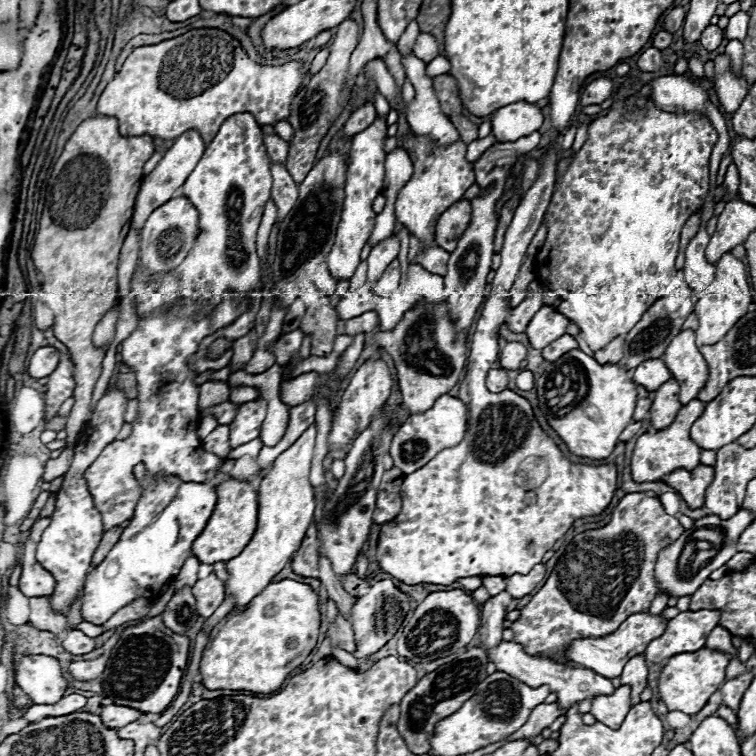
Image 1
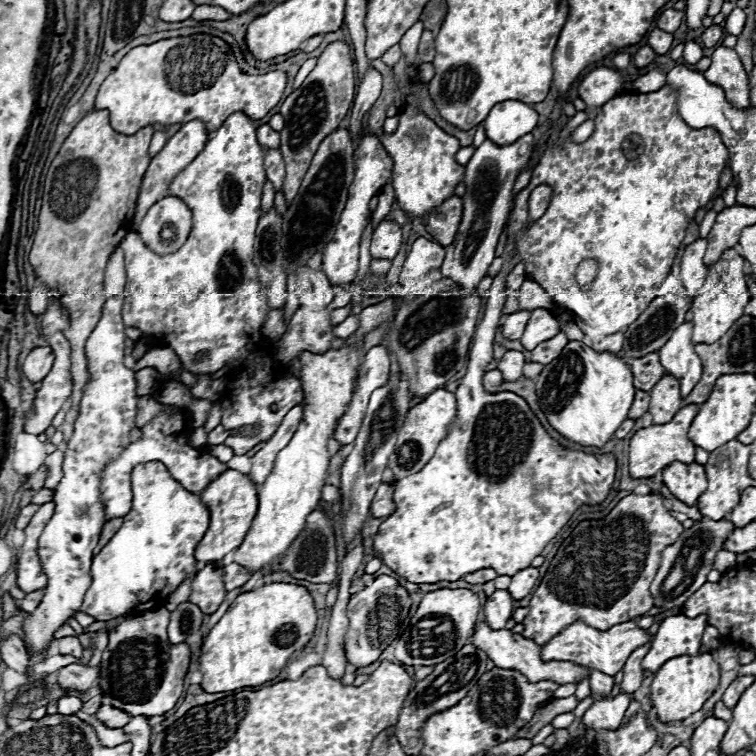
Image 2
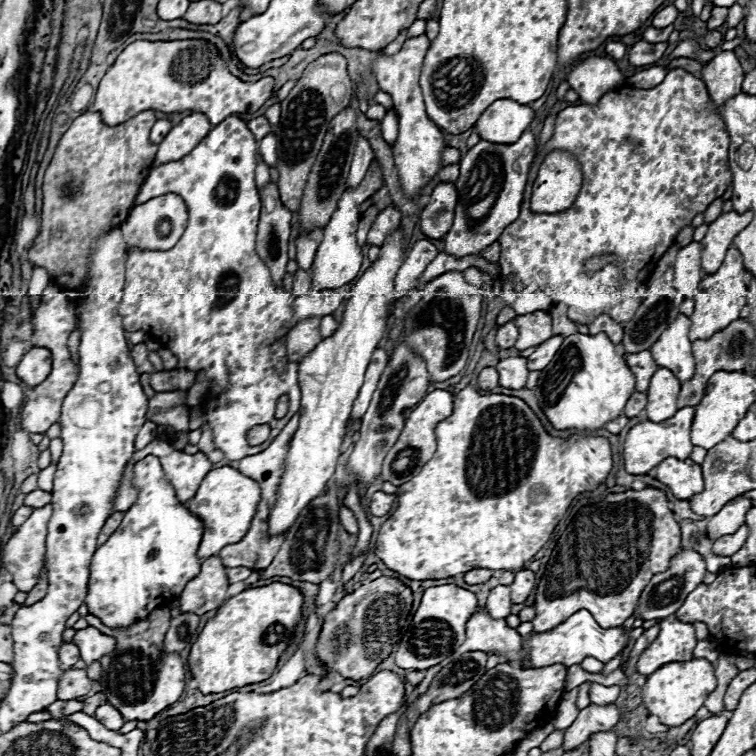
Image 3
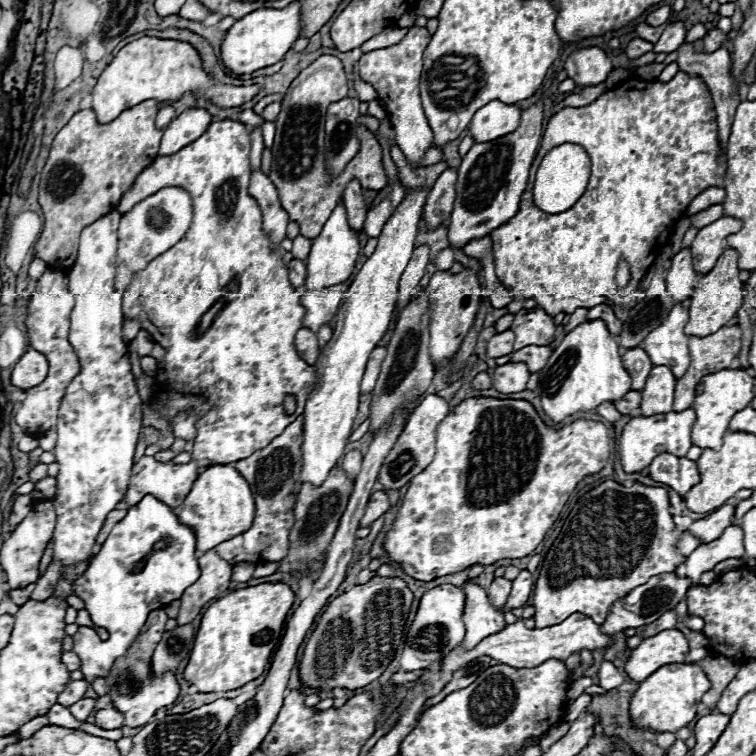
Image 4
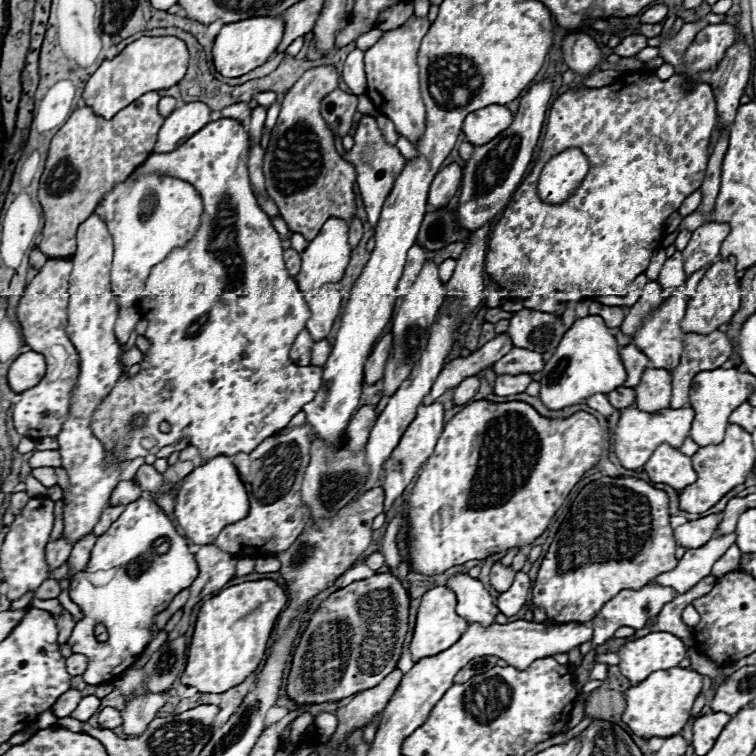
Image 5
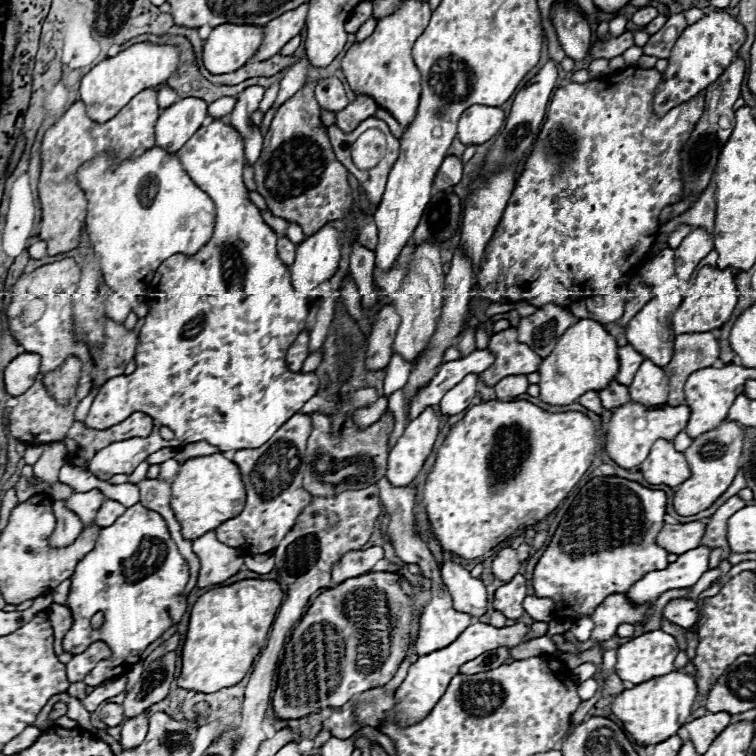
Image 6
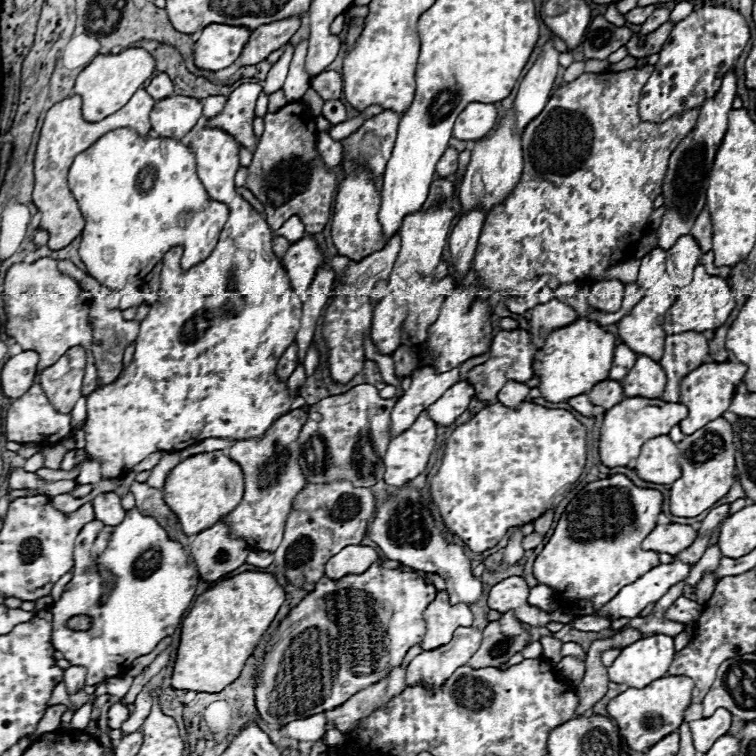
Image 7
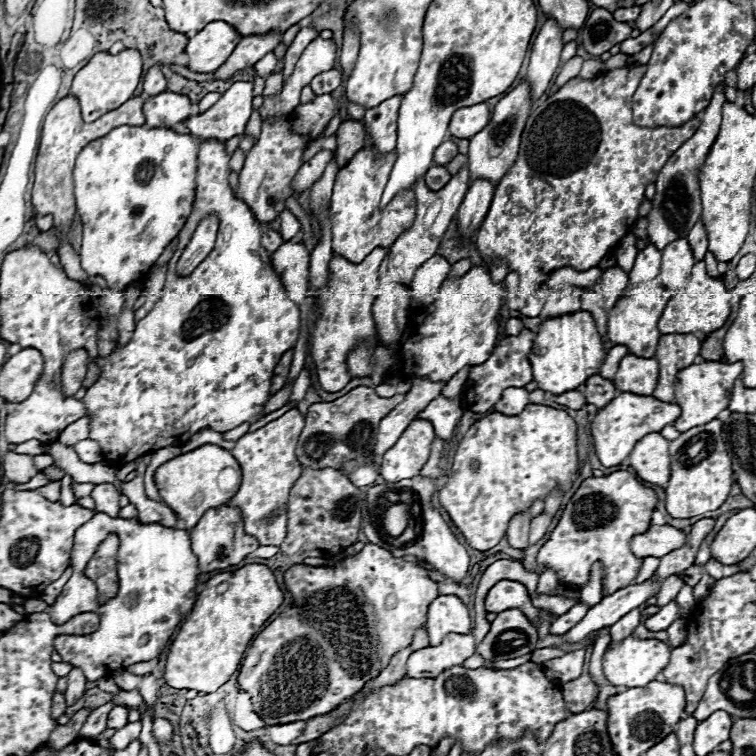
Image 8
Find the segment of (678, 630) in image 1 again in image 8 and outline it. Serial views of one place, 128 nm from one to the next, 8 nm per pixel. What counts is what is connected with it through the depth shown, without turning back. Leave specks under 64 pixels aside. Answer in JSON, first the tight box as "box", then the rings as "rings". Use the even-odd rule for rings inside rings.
{"box":[604,636,670,688],"rings":[[[628,636],[622,644],[606,650],[604,654],[604,676],[612,686],[626,686],[626,688],[642,688],[656,680],[656,676],[664,670],[670,660],[670,646],[662,640],[638,640]]]}

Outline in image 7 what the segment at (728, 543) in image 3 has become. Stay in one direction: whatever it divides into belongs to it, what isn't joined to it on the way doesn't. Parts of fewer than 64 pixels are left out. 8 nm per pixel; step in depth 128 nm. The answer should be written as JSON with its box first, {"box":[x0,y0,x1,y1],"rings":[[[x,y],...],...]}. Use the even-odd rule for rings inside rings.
{"box":[600,562,694,618],"rings":[[[672,562],[660,564],[640,576],[636,582],[624,586],[608,604],[600,608],[600,614],[616,618],[636,618],[648,604],[658,602],[668,588],[676,586],[678,582],[690,576],[694,564],[688,562]]]}

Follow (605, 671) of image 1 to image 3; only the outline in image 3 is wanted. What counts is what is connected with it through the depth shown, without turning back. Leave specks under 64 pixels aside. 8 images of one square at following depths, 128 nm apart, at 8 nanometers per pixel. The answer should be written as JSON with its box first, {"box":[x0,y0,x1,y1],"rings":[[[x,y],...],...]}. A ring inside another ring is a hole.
{"box":[526,610,632,668],"rings":[[[578,610],[568,620],[558,624],[554,630],[530,636],[530,640],[526,640],[528,660],[534,668],[544,668],[544,666],[552,666],[552,664],[572,666],[572,664],[580,664],[588,656],[606,664],[612,658],[616,658],[630,644],[630,632],[632,630],[624,630],[622,626],[608,628],[608,630],[600,628],[588,610]]]}

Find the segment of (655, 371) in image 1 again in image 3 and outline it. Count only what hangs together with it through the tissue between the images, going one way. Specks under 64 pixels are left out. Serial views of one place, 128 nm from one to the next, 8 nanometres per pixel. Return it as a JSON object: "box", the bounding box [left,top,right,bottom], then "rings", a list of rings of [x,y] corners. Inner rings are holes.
{"box":[626,350,658,392],"rings":[[[642,350],[638,354],[628,354],[626,362],[628,362],[630,370],[636,376],[636,390],[638,392],[646,392],[648,386],[650,386],[652,374],[658,370],[658,364],[654,362],[650,350]]]}

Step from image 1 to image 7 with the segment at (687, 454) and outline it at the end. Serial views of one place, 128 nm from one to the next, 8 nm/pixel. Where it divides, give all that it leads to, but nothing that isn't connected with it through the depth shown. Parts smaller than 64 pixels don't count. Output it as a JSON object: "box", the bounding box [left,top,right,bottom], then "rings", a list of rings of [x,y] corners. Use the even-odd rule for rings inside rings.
{"box":[600,398,688,468],"rings":[[[626,398],[620,404],[612,406],[606,416],[600,430],[600,458],[602,464],[608,468],[626,466],[630,460],[636,460],[640,456],[640,450],[644,442],[664,436],[672,430],[672,426],[680,424],[688,416],[688,408],[680,402],[664,402],[664,400],[648,400],[648,398]]]}

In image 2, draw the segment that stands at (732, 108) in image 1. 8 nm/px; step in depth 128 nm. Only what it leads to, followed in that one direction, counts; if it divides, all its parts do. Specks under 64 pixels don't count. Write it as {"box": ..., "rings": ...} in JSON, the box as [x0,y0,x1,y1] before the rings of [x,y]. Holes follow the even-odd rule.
{"box":[704,48,750,108],"rings":[[[716,48],[712,54],[712,66],[704,72],[704,78],[720,86],[728,98],[728,102],[736,108],[750,106],[750,86],[748,86],[748,74],[738,58],[738,54],[732,48]]]}

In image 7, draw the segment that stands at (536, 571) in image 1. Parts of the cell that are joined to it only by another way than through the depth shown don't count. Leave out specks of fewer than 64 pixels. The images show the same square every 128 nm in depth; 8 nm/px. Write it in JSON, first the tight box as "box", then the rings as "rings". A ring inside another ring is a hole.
{"box":[488,576,572,626],"rings":[[[510,576],[510,578],[498,582],[496,586],[492,586],[490,596],[488,596],[488,606],[502,614],[504,614],[504,610],[512,610],[516,614],[516,618],[520,618],[520,622],[526,622],[532,626],[546,626],[548,622],[562,622],[562,624],[572,622],[572,616],[562,610],[556,610],[554,614],[544,614],[542,610],[528,606],[528,602],[526,602],[528,590],[530,588],[524,578]]]}

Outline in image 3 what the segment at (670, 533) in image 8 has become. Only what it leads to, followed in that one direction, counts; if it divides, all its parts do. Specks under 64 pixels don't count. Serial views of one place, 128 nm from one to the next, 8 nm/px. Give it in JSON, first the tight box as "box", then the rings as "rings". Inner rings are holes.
{"box":[706,496,754,540],"rings":[[[738,496],[732,502],[728,502],[716,516],[710,518],[710,522],[706,526],[708,538],[716,540],[724,534],[734,534],[740,526],[744,526],[746,524],[746,514],[752,508],[752,502],[754,500],[750,500],[746,496]]]}

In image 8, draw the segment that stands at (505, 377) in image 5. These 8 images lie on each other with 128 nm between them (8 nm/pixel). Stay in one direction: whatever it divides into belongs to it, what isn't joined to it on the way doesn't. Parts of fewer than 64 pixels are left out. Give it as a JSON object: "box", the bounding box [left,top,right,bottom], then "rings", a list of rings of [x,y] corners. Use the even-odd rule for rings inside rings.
{"box":[494,388,530,416],"rings":[[[508,388],[508,390],[504,390],[500,402],[496,402],[494,410],[508,414],[508,416],[514,416],[514,414],[520,414],[528,402],[530,400],[528,400],[526,388]]]}

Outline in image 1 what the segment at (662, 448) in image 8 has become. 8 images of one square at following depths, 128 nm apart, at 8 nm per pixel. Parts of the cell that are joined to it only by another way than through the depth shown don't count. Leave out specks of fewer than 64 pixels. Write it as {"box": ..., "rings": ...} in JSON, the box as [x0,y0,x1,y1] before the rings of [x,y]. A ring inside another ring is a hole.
{"box":[666,464,714,510],"rings":[[[700,464],[692,472],[674,470],[672,474],[666,476],[666,484],[672,486],[692,510],[696,510],[704,506],[704,494],[712,484],[712,478],[714,478],[712,466]]]}

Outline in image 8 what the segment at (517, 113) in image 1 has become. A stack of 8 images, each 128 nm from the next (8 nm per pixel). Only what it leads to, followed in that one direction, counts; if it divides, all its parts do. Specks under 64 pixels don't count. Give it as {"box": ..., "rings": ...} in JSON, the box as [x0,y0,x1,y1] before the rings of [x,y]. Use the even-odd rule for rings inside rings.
{"box":[450,102,490,140],"rings":[[[486,102],[460,108],[454,112],[450,120],[450,134],[456,138],[470,140],[472,134],[478,134],[488,124],[488,118],[490,118],[490,108],[486,106]]]}

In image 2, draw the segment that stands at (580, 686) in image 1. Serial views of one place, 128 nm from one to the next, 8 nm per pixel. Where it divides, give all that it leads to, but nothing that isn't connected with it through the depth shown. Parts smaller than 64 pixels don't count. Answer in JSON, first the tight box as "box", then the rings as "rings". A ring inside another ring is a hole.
{"box":[472,622,590,684],"rings":[[[484,622],[476,626],[476,632],[472,636],[472,644],[488,654],[488,658],[504,670],[518,670],[522,672],[530,682],[542,682],[542,680],[552,680],[556,684],[578,684],[584,678],[590,676],[590,670],[586,666],[576,666],[572,662],[544,662],[540,658],[540,646],[534,644],[532,640],[526,640],[520,634],[512,634],[510,630],[492,630]]]}

